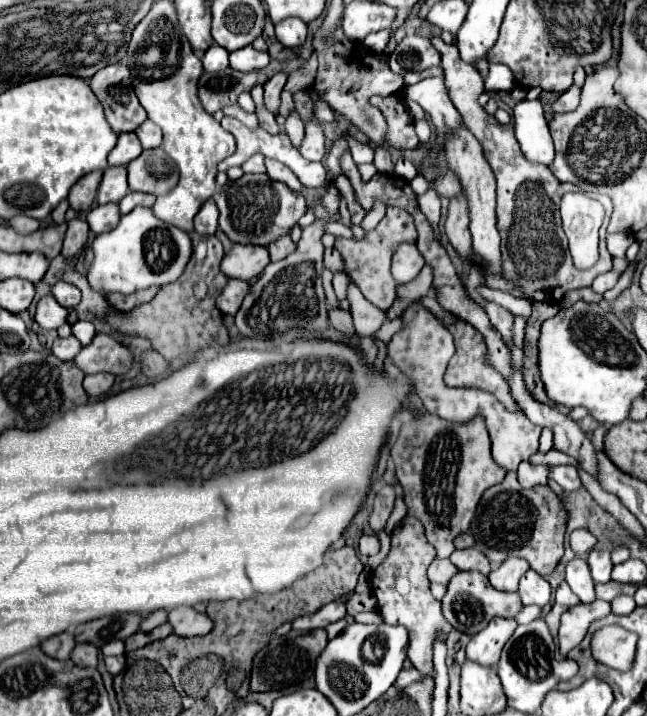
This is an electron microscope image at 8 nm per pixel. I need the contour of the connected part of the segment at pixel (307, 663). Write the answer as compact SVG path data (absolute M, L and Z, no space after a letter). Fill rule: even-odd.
M314 629L310 633L296 633L286 637L272 637L272 641L254 657L250 689L252 691L282 691L294 693L314 679L316 659L328 645L328 635L324 629Z

